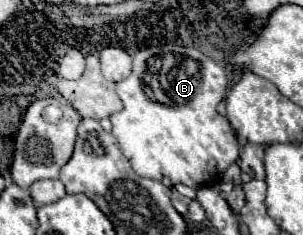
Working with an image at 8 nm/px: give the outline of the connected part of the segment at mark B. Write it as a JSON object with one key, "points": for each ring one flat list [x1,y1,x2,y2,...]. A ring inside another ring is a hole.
{"points":[[164,44,136,52,132,74,116,82,116,92,124,102,124,108,110,116,112,134,120,142,120,148,130,160,134,172,154,180,162,180,164,176,168,176,172,184,182,182,192,188,220,180,226,168,238,160,238,140,232,132,232,126,224,116,216,112,216,106,226,96,226,88,228,78,224,68,220,68,212,58,208,58,196,48]]}

